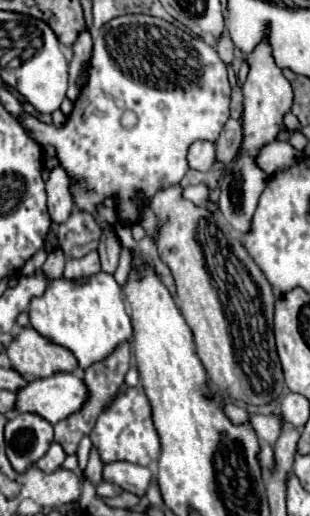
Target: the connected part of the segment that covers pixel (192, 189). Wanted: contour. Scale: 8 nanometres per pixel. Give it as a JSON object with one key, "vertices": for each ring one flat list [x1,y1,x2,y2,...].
{"vertices":[[198,183,198,185,190,185,184,189,182,193,186,199,190,199,194,205,198,207,204,207,206,201,208,201,208,195,210,195,210,187,206,183]]}

